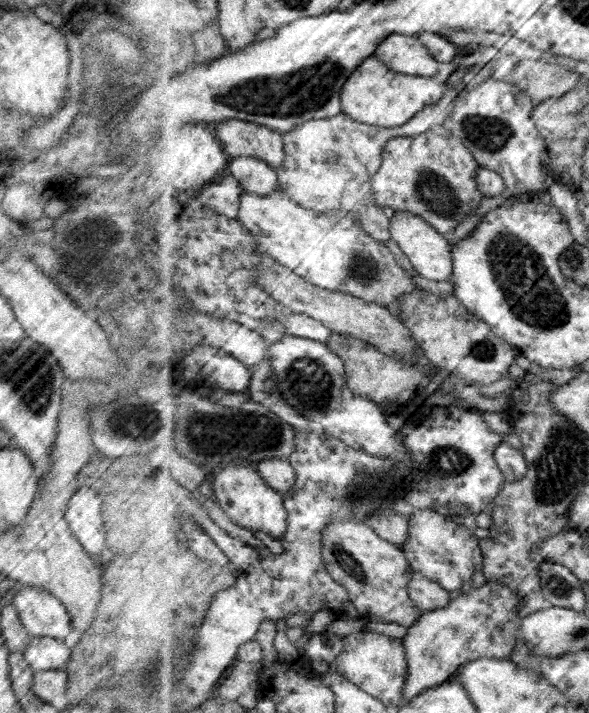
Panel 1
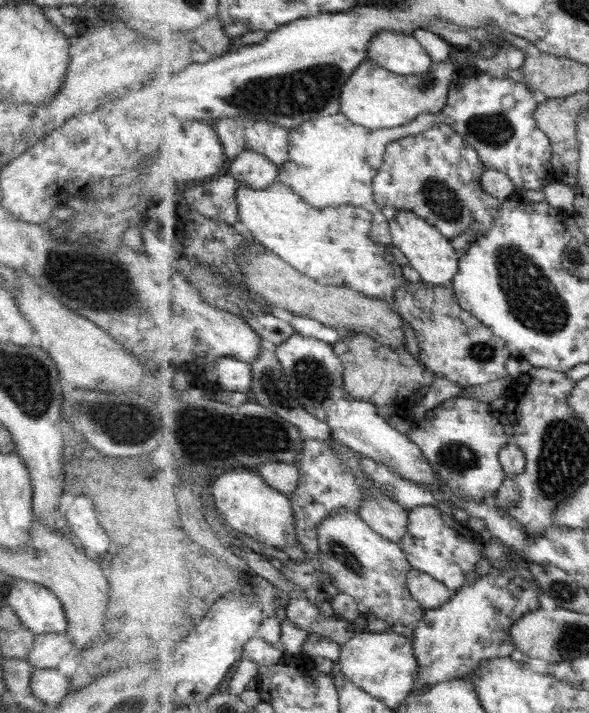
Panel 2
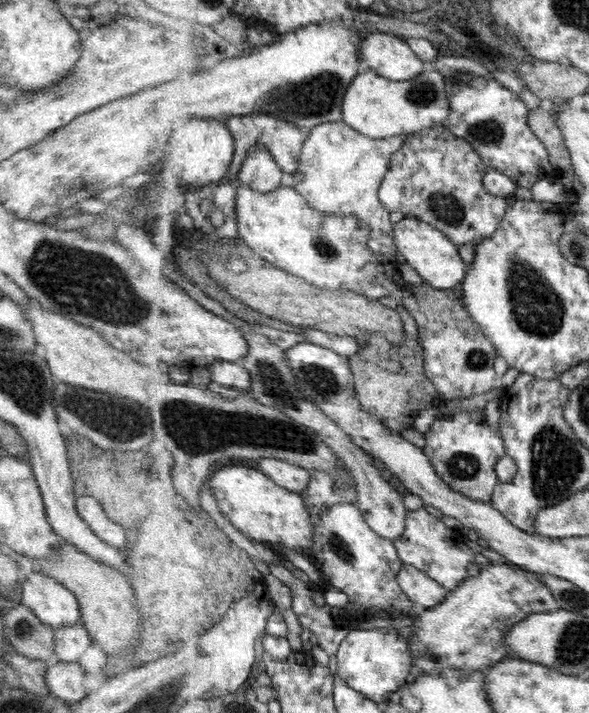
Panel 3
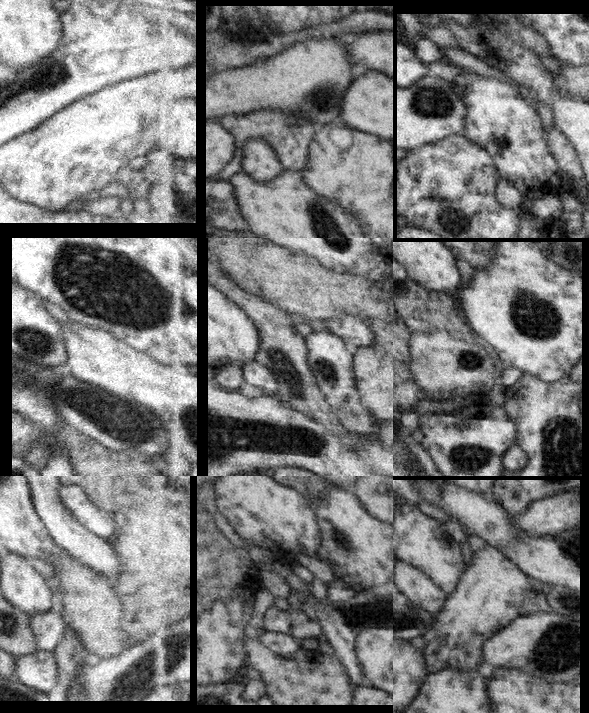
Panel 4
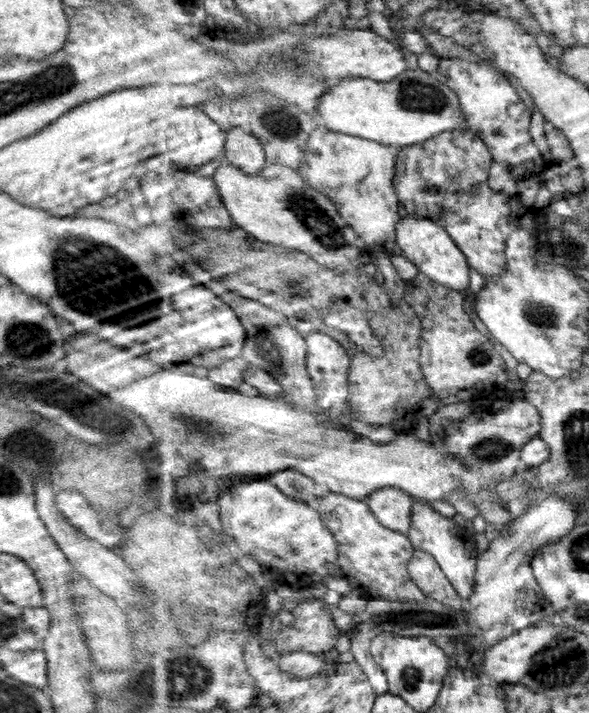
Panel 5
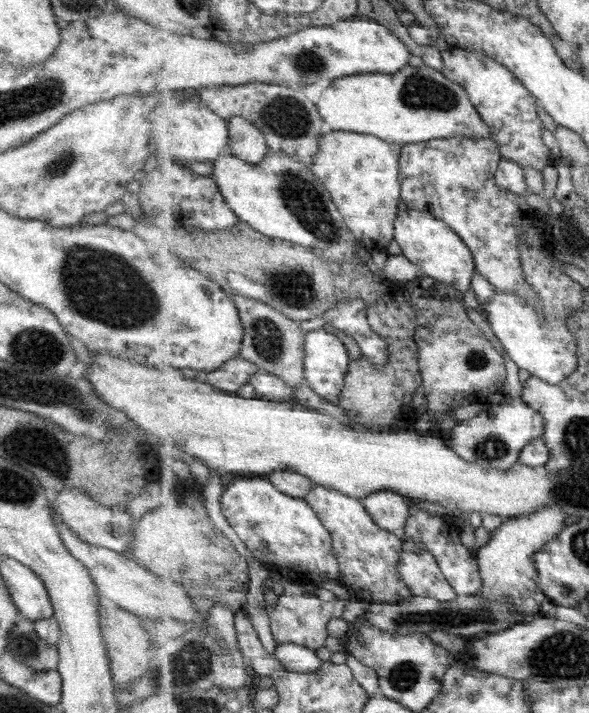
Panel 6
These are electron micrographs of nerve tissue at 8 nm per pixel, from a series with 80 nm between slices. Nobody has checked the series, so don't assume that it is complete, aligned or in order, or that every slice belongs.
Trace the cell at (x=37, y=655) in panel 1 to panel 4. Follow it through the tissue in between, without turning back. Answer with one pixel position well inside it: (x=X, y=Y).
(x=48, y=629)

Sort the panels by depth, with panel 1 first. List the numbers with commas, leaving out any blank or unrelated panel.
1, 2, 3, 4, 5, 6

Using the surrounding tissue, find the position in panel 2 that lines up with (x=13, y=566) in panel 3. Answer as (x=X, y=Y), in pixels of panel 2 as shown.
(x=0, y=568)

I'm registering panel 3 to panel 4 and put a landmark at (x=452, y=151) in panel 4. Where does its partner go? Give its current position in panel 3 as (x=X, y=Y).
(x=445, y=143)

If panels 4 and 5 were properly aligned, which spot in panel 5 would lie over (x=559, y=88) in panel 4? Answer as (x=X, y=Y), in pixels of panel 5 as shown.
(x=548, y=74)

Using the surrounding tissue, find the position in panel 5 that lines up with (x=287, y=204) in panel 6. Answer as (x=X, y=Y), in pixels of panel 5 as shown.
(x=286, y=208)

